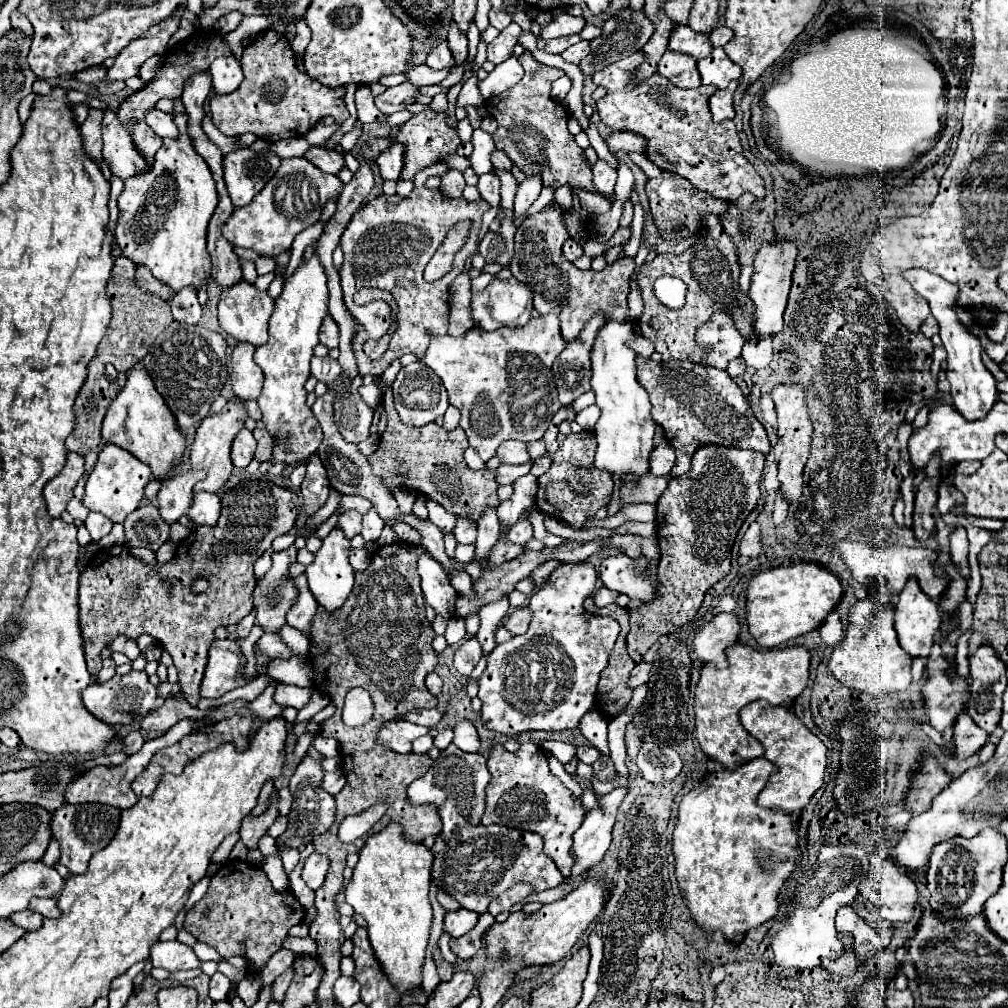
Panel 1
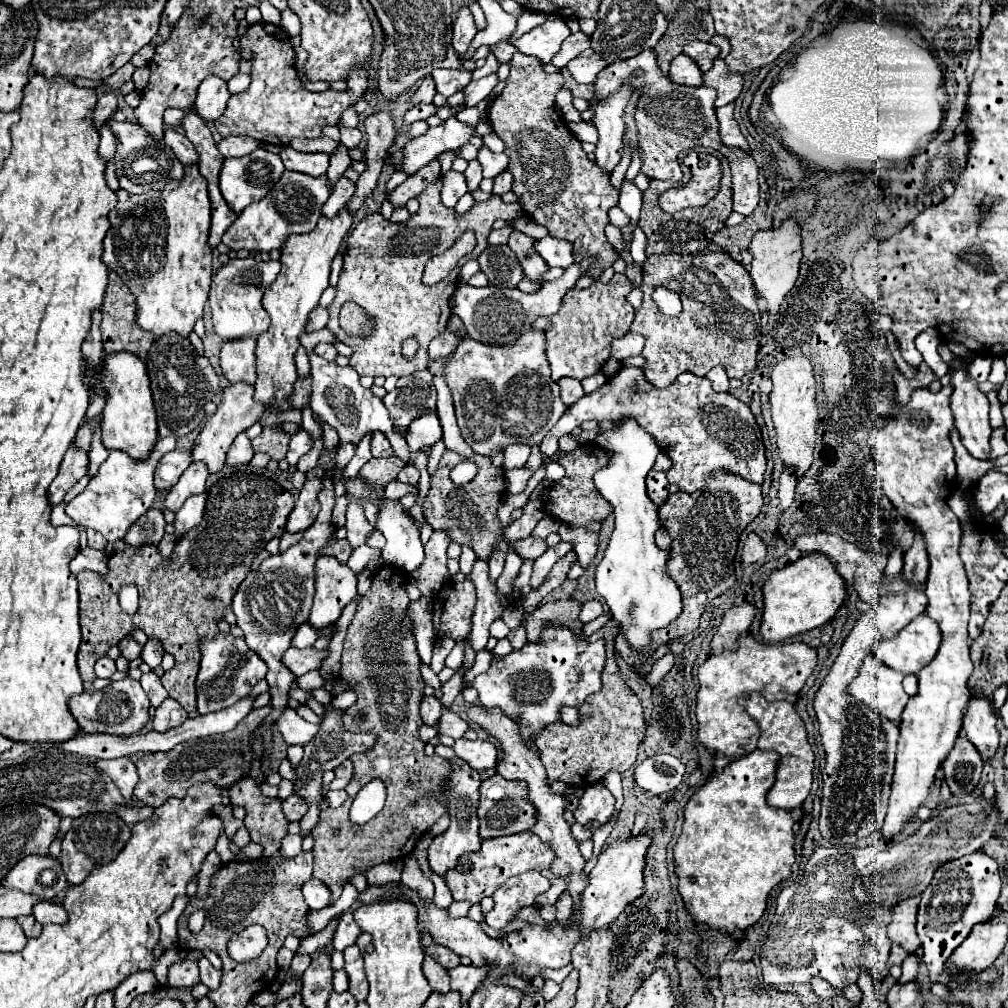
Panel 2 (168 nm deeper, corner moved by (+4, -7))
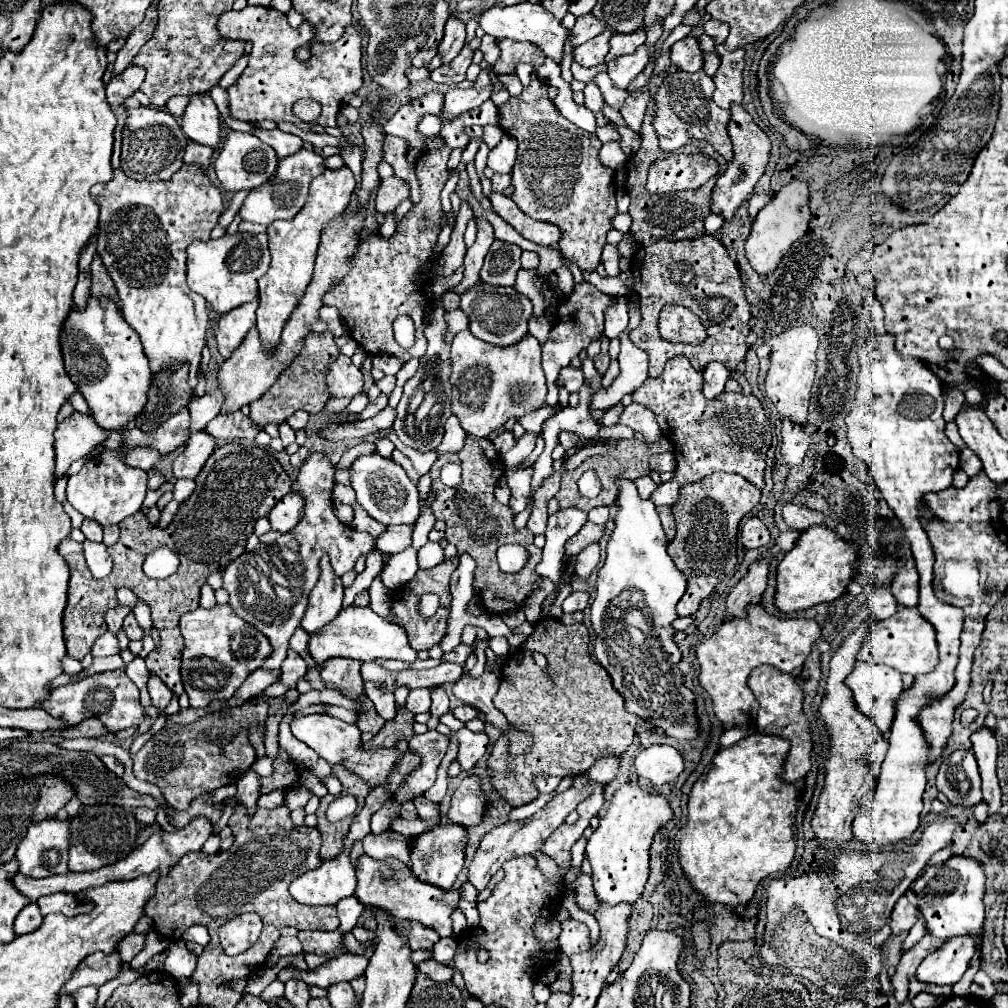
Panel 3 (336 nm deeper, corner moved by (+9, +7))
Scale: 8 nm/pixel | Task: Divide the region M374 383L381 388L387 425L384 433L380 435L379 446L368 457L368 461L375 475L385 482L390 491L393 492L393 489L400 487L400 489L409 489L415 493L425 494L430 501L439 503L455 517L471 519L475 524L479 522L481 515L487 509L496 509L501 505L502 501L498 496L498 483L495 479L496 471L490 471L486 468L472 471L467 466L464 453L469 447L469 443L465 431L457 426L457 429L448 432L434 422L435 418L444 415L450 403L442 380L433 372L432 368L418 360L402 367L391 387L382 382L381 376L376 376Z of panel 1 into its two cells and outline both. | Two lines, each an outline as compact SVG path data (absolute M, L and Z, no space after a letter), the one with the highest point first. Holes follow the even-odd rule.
M421 360L402 367L391 388L397 414L399 414L401 422L410 427L422 427L434 422L435 418L444 415L450 406L448 393L442 380L433 372L432 368L422 363Z
M376 376L374 383L381 388L387 425L380 435L379 446L368 457L368 461L375 475L385 482L390 491L400 487L425 494L430 501L439 503L455 517L471 519L475 524L487 509L496 509L501 505L495 479L496 471L486 468L472 471L467 466L464 453L469 443L460 426L448 432L435 422L422 427L404 425L394 406L392 388L382 382L381 376Z

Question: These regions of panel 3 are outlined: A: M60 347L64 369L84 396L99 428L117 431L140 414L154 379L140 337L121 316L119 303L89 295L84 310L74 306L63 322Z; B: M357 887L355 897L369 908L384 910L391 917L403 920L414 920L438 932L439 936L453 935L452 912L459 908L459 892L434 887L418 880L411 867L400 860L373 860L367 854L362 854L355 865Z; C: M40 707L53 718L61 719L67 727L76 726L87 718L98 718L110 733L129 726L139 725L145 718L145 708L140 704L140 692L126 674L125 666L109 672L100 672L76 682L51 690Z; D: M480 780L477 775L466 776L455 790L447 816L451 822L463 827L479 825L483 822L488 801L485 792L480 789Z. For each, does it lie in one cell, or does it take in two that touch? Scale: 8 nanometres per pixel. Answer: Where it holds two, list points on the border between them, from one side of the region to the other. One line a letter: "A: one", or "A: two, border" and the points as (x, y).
A: one
B: one
C: one
D: one

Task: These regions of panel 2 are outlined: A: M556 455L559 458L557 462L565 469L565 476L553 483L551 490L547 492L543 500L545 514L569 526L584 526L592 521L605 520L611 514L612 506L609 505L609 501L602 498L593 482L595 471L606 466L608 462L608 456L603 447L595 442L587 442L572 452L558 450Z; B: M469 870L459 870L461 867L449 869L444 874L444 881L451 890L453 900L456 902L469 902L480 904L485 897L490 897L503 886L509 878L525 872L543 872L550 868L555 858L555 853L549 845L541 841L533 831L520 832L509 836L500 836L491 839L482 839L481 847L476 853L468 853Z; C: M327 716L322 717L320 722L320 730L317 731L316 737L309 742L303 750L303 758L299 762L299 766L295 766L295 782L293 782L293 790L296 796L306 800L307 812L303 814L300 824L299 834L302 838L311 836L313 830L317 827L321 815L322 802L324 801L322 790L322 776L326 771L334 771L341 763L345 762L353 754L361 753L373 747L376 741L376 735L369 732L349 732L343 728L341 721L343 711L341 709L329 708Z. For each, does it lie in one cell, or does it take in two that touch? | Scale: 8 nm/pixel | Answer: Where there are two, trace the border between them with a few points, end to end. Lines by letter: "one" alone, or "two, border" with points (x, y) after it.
A: one
B: one
C: one

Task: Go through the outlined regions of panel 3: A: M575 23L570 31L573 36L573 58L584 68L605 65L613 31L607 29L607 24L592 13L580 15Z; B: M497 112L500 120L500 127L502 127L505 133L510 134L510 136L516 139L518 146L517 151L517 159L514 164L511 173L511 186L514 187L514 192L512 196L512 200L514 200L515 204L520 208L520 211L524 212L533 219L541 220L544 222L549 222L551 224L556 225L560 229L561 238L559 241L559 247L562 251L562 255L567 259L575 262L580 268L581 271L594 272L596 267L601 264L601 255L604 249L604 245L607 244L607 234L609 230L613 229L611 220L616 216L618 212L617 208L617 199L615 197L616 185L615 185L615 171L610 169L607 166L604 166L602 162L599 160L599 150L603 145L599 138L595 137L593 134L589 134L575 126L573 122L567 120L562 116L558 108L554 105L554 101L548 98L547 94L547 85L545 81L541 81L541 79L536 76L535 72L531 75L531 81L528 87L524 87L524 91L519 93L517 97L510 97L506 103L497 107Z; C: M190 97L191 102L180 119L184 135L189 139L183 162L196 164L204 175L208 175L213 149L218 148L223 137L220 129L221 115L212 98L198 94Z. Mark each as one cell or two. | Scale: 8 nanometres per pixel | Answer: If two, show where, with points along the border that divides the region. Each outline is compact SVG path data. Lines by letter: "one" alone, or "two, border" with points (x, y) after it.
A: two, border (606, 29), (590, 37), (574, 47)
B: one
C: two, border (189, 140), (191, 139), (213, 148)

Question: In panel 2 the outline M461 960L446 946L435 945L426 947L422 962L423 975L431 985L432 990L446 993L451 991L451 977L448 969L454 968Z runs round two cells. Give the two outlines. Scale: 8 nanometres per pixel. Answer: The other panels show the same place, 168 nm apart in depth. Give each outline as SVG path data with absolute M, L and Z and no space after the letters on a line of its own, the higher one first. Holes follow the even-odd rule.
M435 945L426 947L425 952L426 954L430 954L430 957L434 957L434 961L439 962L439 964L446 969L451 969L461 964L461 962L459 962L461 960L460 956L454 954L454 952L446 946Z
M426 952L424 953L422 969L423 975L431 985L432 990L441 993L451 991L451 977L449 977L448 969L441 966L439 962L434 961L434 957L430 957L430 954L426 954Z

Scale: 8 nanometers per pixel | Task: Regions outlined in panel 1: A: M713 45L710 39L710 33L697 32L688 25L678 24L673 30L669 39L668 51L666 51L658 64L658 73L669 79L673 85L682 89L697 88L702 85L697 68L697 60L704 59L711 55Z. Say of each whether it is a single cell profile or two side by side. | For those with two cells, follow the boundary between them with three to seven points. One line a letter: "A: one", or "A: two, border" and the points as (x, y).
A: two, border (668, 50), (683, 52), (696, 60)

